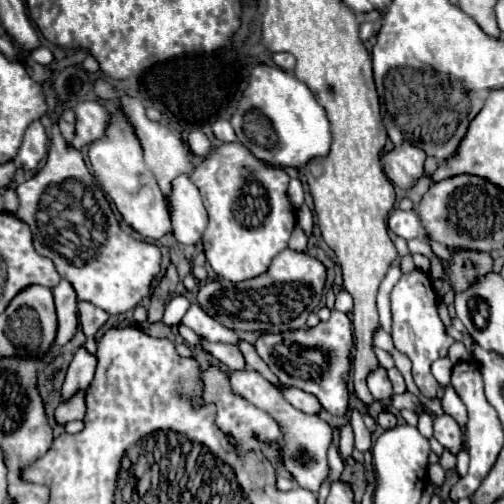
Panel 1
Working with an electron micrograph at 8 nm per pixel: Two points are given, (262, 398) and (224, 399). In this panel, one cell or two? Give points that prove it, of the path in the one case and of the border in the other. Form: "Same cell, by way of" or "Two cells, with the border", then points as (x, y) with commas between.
Two cells, with the border (228, 373), (233, 394), (244, 398), (249, 404), (260, 408), (269, 416), (272, 416), (273, 420), (276, 420), (277, 424), (280, 425), (281, 433)

